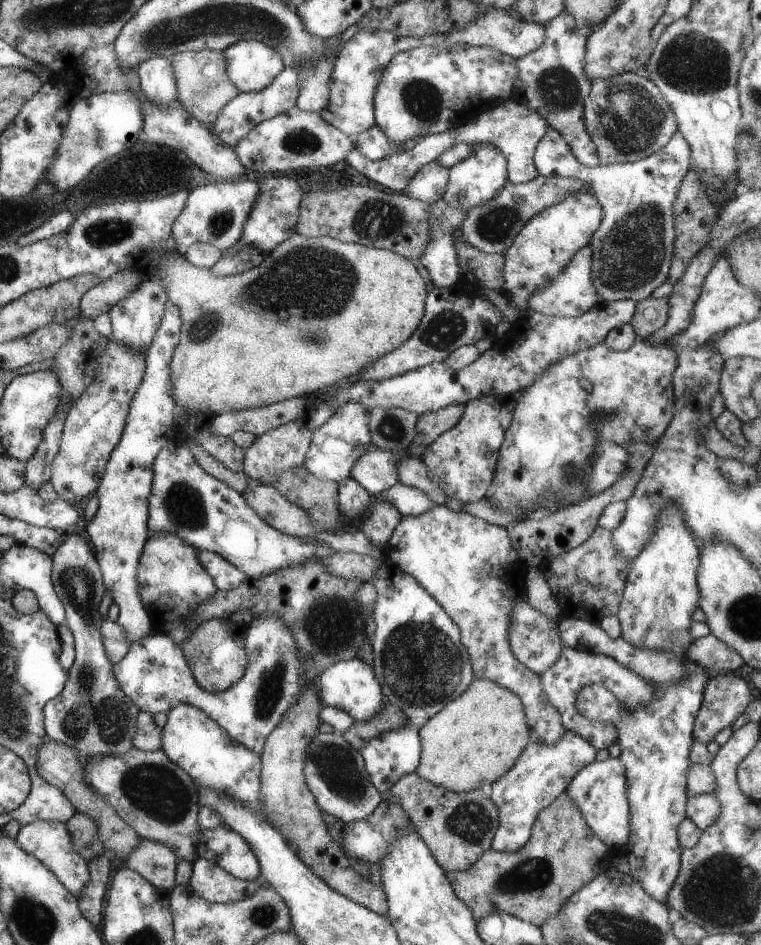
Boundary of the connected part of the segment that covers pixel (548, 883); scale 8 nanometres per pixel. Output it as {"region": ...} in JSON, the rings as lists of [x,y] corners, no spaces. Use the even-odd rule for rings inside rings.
{"region":[[[564,791],[538,813],[532,836],[521,849],[509,853],[490,848],[467,869],[446,874],[456,896],[469,906],[476,922],[483,915],[500,911],[541,927],[560,912],[569,896],[612,868],[609,849]]]}

